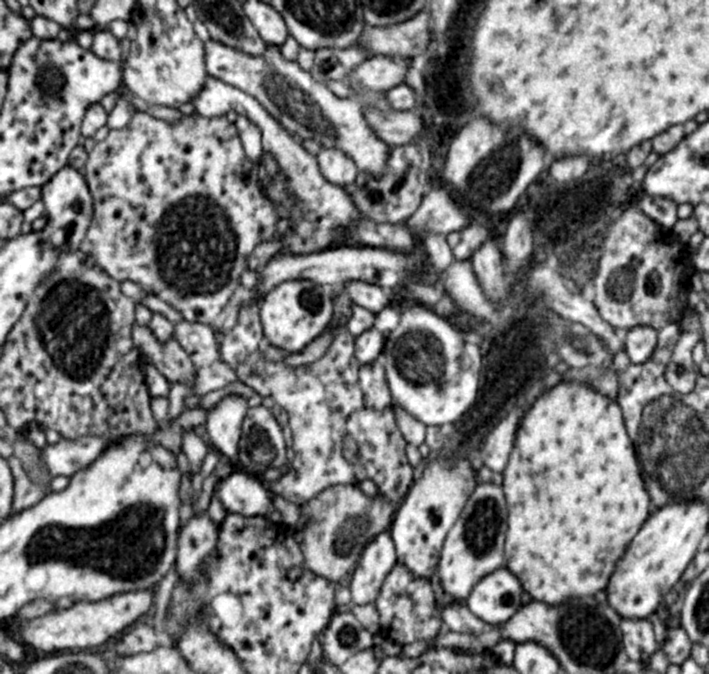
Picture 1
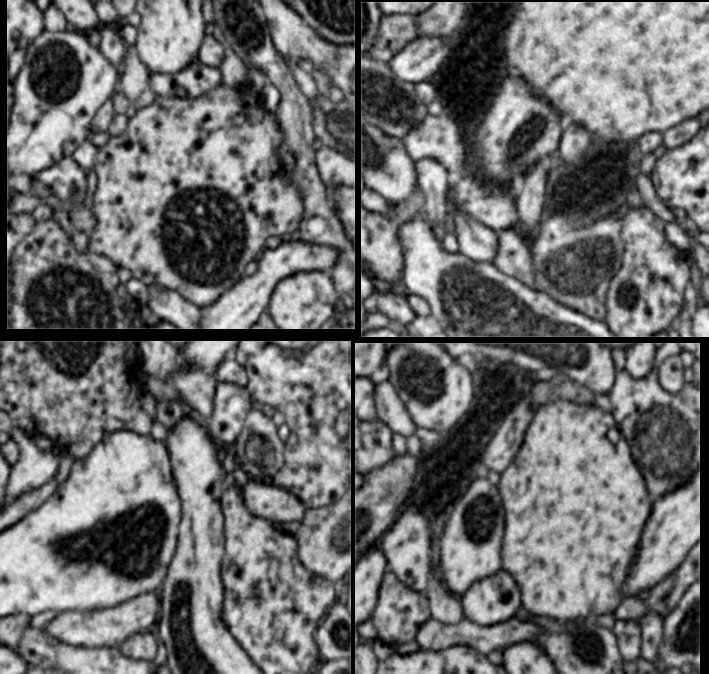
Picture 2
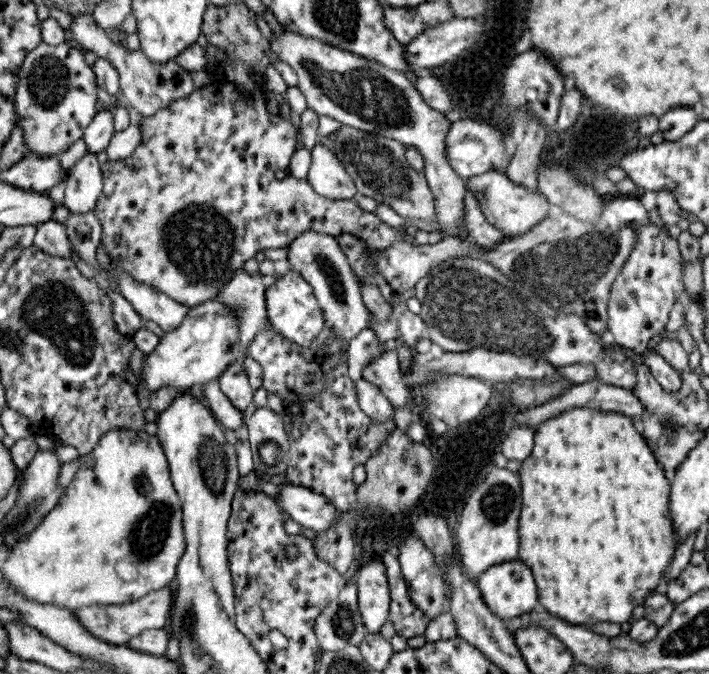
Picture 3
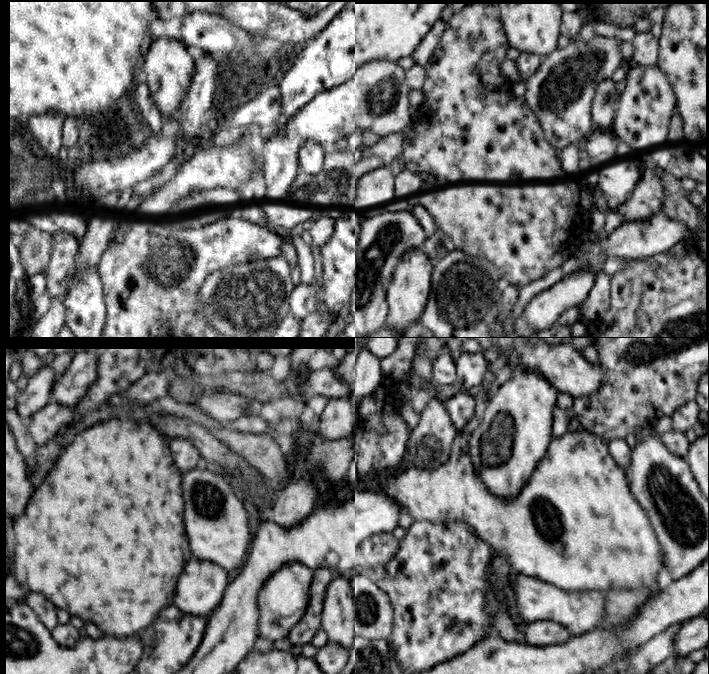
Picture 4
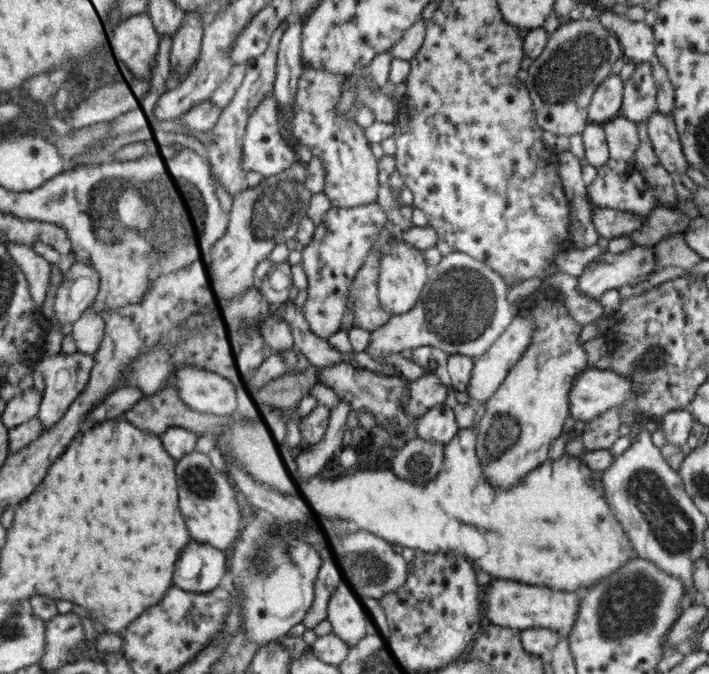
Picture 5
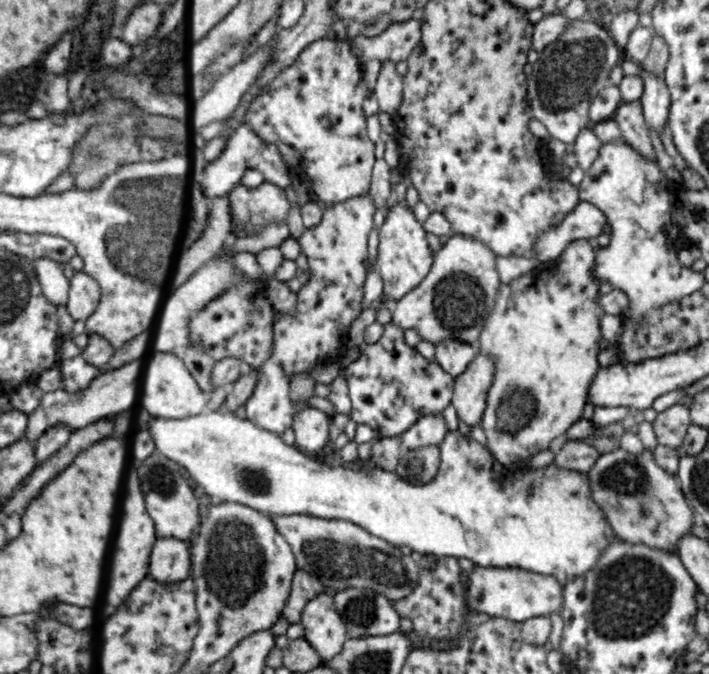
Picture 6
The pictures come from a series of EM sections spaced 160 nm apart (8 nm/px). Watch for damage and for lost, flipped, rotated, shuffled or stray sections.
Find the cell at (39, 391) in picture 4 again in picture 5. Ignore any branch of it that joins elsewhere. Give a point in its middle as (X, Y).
(25, 404)

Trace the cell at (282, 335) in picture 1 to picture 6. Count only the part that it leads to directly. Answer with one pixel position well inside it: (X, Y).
(404, 258)

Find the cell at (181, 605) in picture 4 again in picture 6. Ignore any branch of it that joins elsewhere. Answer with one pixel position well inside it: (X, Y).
(170, 560)

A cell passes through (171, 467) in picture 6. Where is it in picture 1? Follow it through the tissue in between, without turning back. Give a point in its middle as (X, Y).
(475, 547)

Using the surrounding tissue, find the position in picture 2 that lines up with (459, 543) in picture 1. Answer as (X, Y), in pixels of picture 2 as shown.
(450, 549)

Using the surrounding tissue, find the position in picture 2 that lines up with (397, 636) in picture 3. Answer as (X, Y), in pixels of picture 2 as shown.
(388, 642)

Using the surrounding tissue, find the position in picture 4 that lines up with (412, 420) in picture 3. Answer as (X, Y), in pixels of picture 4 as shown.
(301, 426)

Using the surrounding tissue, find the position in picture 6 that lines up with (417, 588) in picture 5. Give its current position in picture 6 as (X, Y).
(419, 583)

